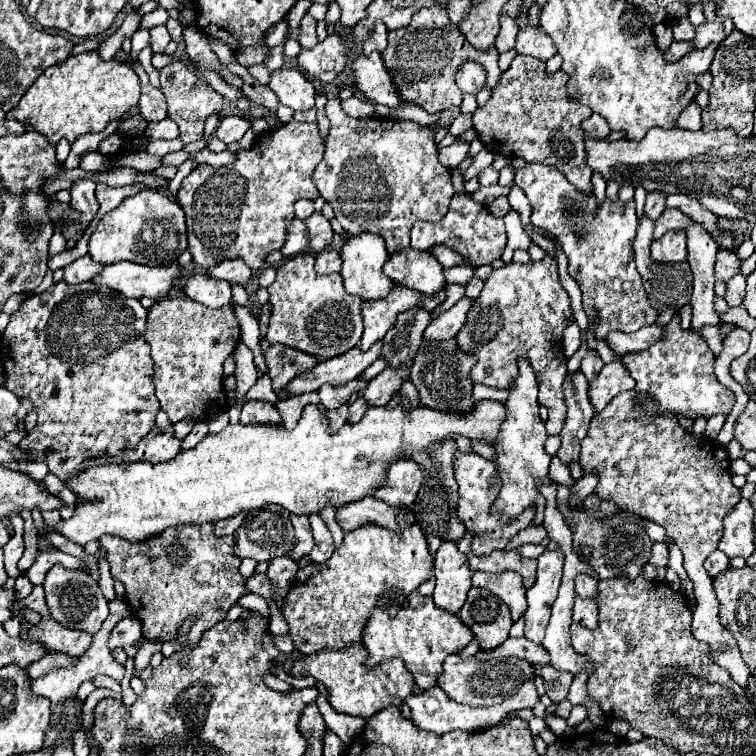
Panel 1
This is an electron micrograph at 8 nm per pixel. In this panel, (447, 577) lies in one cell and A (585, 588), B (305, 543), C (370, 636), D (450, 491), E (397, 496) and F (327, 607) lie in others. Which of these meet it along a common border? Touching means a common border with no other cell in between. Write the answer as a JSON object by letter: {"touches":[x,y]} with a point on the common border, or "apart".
{"A":"apart","B":"apart","C":{"touches":[441,607]},"D":{"touches":[442,543]},"E":"apart","F":{"touches":[432,564]}}

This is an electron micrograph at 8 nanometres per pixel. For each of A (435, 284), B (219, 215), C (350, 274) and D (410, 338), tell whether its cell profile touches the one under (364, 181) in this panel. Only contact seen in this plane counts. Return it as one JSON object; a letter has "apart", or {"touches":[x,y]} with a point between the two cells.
{"A":{"touches":[399,250]},"B":{"touches":[314,170]},"C":{"touches":[374,233]},"D":"apart"}

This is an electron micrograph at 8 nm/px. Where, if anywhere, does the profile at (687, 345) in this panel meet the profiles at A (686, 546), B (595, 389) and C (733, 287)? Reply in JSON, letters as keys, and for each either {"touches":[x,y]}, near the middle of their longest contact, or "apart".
{"A":{"touches":[646,412]},"B":{"touches":[628,373]},"C":"apart"}

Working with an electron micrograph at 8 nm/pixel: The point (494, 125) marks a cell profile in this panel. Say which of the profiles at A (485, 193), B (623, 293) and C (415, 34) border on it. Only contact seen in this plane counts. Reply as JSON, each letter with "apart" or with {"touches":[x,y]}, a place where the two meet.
{"A":"apart","B":{"touches":[562,173]},"C":{"touches":[498,81]}}

